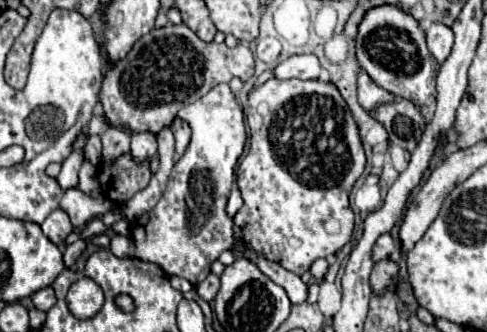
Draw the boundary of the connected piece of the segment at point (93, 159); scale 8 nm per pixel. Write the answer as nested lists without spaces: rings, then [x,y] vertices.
[[[98,135],[88,137],[88,141],[86,141],[84,147],[82,147],[82,155],[84,155],[84,159],[90,161],[92,165],[98,165],[98,163],[100,163],[100,153],[102,153],[100,137],[98,137]]]

